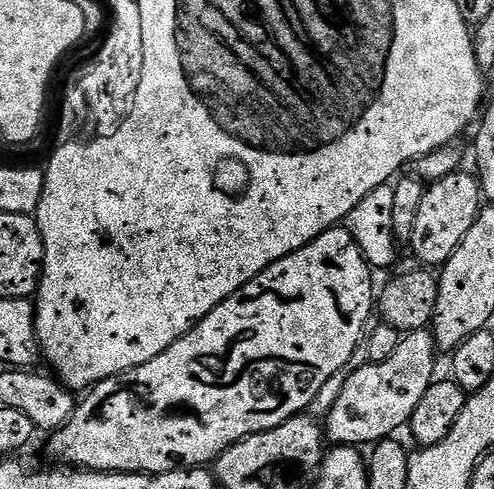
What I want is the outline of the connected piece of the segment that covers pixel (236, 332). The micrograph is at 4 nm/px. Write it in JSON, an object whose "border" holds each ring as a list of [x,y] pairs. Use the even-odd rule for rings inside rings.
{"border":[[[335,227],[324,231],[312,243],[300,247],[292,255],[272,263],[256,279],[252,279],[240,291],[236,291],[228,299],[220,302],[212,312],[207,315],[198,326],[192,331],[188,331],[179,341],[172,343],[168,351],[156,355],[148,363],[140,367],[130,369],[126,373],[121,373],[115,377],[109,377],[97,382],[94,390],[86,398],[79,400],[74,406],[74,414],[68,419],[64,427],[60,427],[56,432],[49,434],[46,445],[46,453],[50,457],[55,457],[55,462],[61,463],[66,467],[76,469],[91,469],[101,473],[167,473],[173,469],[196,469],[209,466],[218,460],[218,456],[228,447],[235,445],[237,441],[242,441],[245,437],[251,437],[257,433],[268,431],[272,427],[280,427],[288,419],[305,414],[310,408],[310,404],[316,399],[320,387],[340,371],[352,359],[352,351],[356,351],[356,343],[364,339],[367,332],[366,324],[368,315],[376,309],[376,285],[374,289],[374,277],[370,264],[364,259],[360,247],[356,247],[356,239],[345,227]]]}

